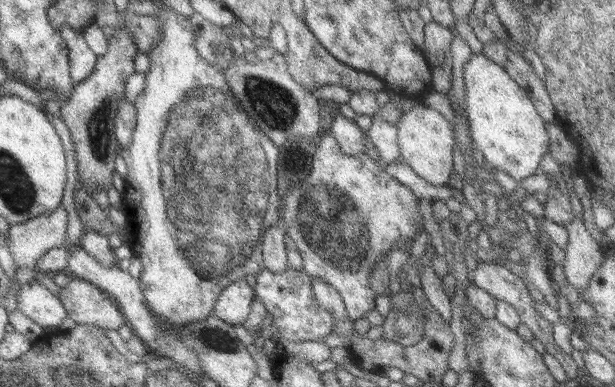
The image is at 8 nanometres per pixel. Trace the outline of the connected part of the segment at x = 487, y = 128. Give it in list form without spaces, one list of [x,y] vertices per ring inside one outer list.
[[[472,53],[467,63],[463,65],[463,89],[465,89],[465,113],[467,113],[469,134],[481,155],[480,160],[491,163],[495,171],[503,172],[518,183],[525,177],[533,175],[538,169],[539,161],[547,152],[549,140],[545,132],[546,123],[535,111],[526,90],[519,87],[502,67],[480,53]]]

